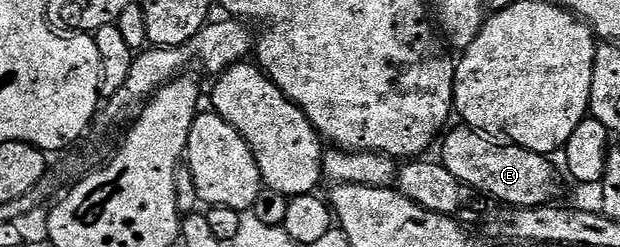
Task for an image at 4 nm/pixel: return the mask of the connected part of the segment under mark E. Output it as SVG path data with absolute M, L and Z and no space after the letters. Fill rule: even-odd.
M459 126L452 133L449 131L439 145L439 159L466 186L475 188L485 197L493 196L504 206L529 208L547 204L553 199L556 188L556 172L552 169L551 159L537 152L519 148L516 144L493 142L485 138L475 128Z

